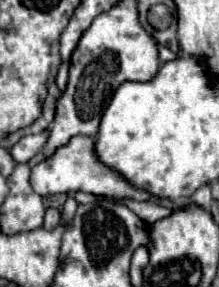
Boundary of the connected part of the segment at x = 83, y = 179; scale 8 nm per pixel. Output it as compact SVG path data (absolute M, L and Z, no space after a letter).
M72 136L68 140L68 144L56 148L56 152L38 162L32 168L30 174L30 186L34 188L34 192L38 192L40 196L52 196L52 194L60 194L60 192L90 192L90 194L98 194L98 196L108 196L108 198L134 198L134 200L156 200L152 194L138 190L134 186L130 186L120 174L116 174L114 170L110 170L108 166L104 166L96 154L94 154L94 138L90 136Z

